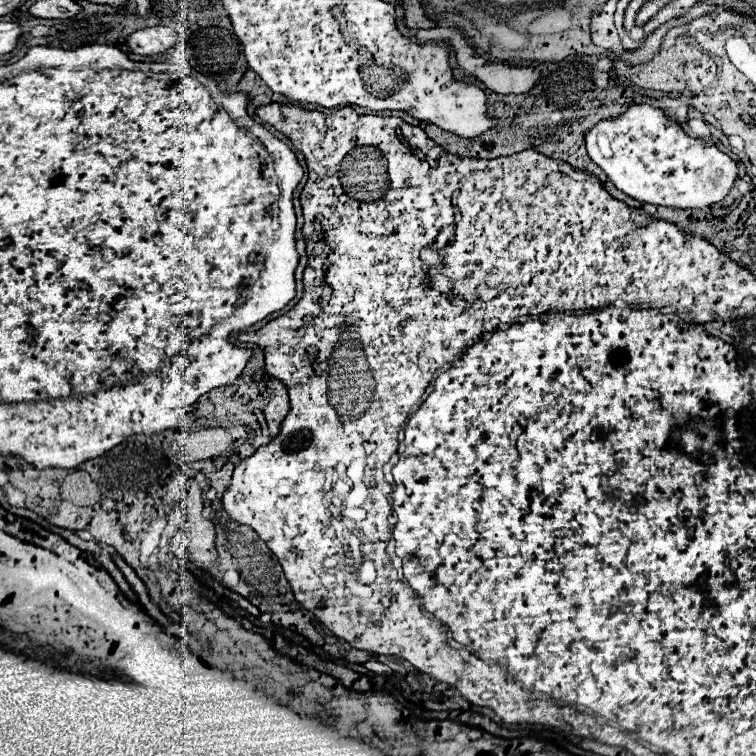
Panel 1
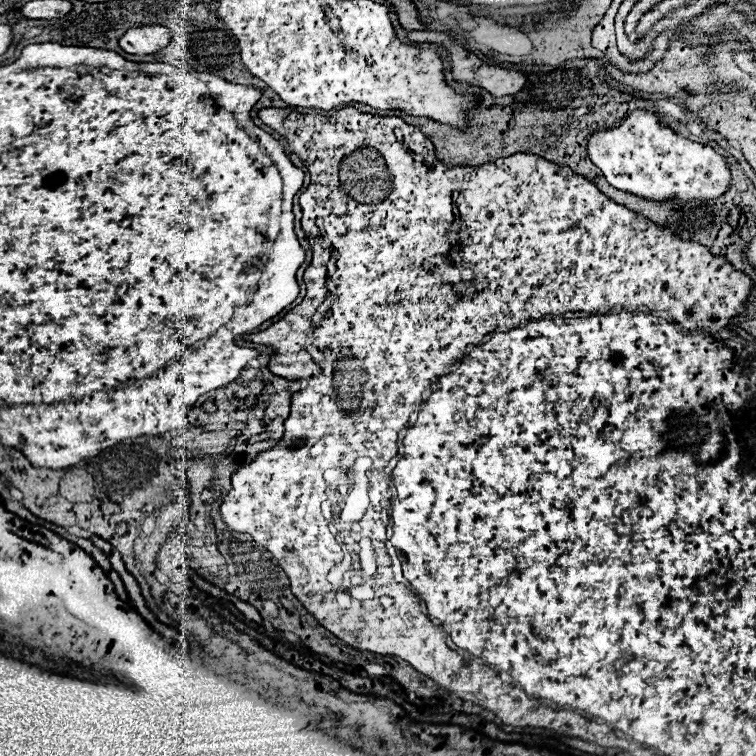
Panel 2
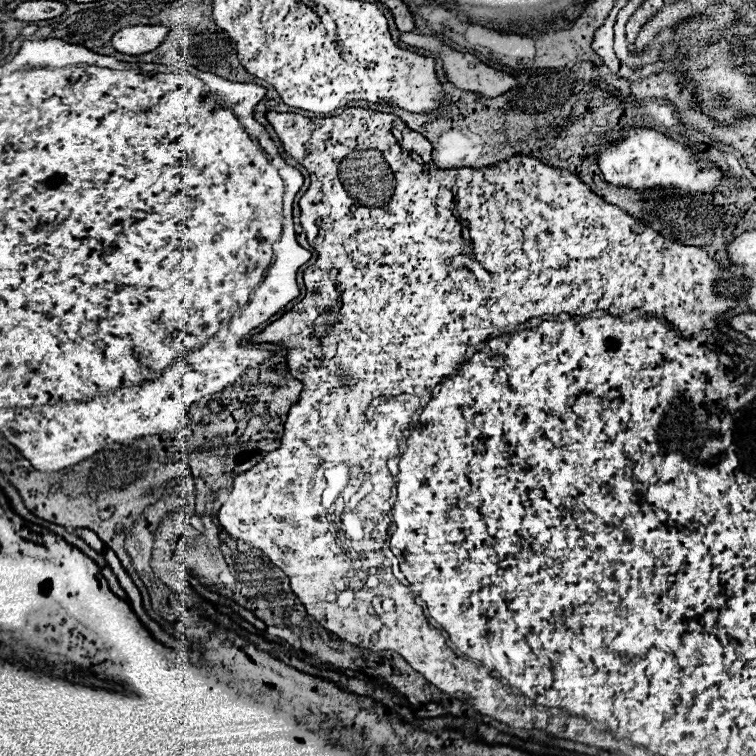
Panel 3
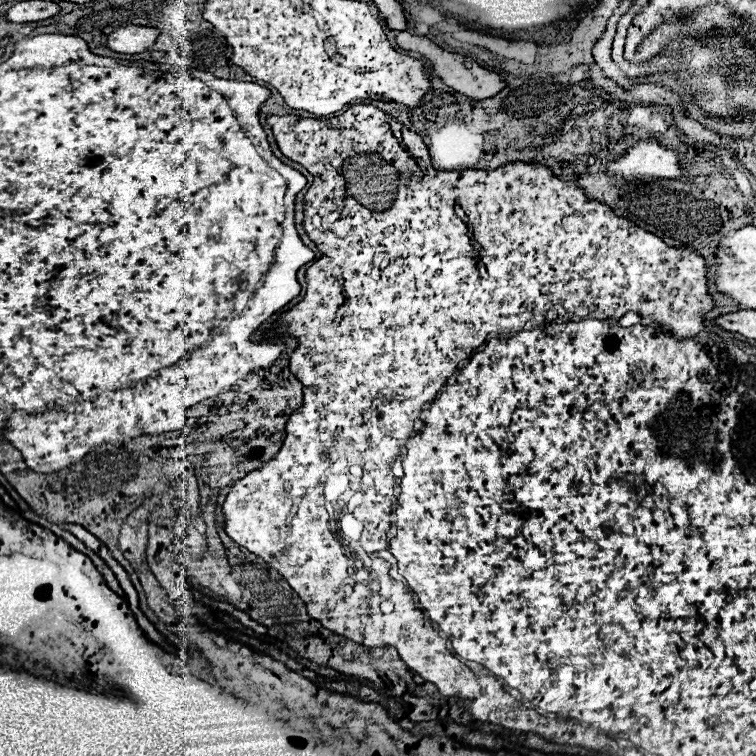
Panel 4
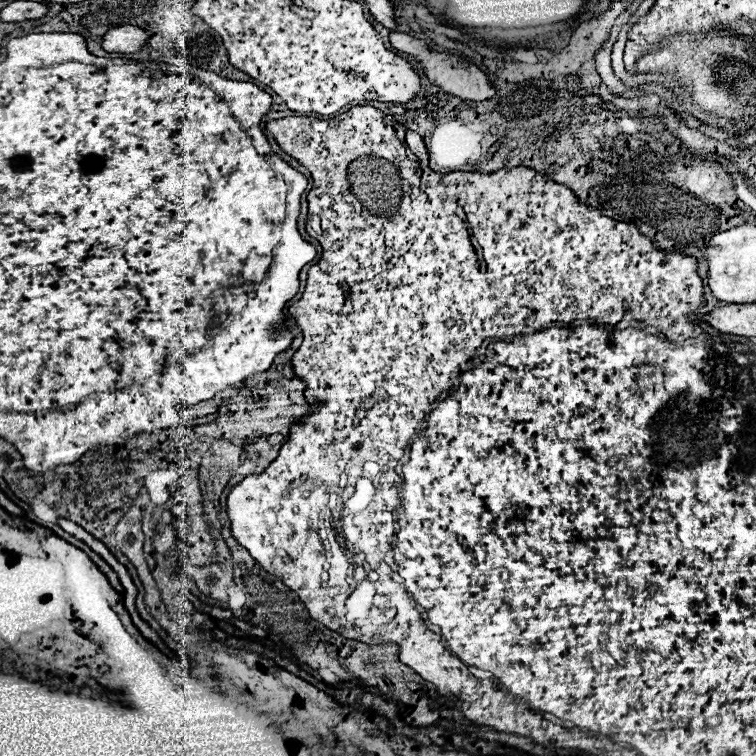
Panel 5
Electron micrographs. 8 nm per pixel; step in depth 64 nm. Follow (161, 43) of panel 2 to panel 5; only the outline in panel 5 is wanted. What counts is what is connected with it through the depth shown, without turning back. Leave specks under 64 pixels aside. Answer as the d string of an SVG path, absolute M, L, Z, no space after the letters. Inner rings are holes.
M116 26L102 36L106 52L138 52L150 34L136 26Z

